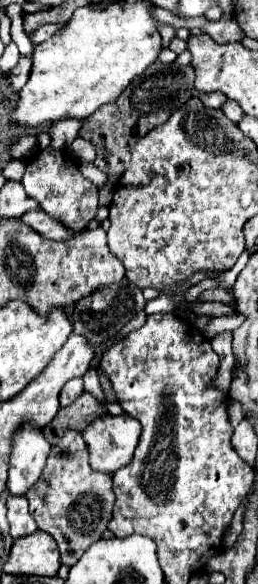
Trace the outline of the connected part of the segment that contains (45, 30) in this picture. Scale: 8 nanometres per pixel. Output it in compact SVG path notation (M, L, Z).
M41 25L39 29L35 29L35 31L27 33L27 37L31 39L31 43L33 43L33 45L39 45L39 43L47 41L51 35L55 35L59 27L61 27L61 25Z

